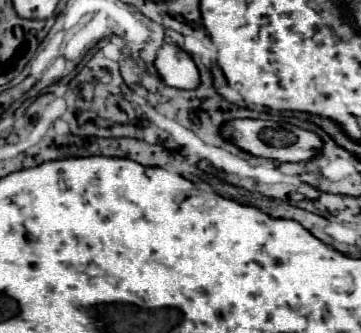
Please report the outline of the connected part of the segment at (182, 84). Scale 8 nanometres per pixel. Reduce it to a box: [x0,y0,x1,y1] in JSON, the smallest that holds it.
[154,44,200,90]

